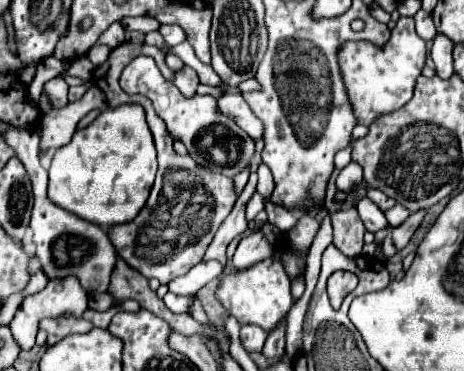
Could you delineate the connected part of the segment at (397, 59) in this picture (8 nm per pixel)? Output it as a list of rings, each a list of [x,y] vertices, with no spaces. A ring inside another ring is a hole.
[[[400,18],[388,44],[382,50],[378,50],[378,46],[370,46],[368,42],[348,42],[342,46],[342,76],[354,106],[354,114],[358,114],[358,124],[370,126],[378,114],[402,108],[410,100],[410,94],[414,92],[414,80],[420,76],[424,64],[426,42],[416,34],[414,18]]]

